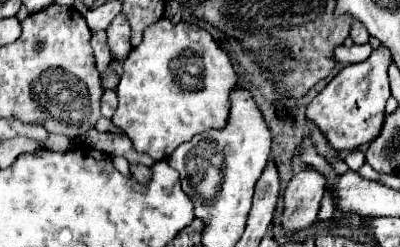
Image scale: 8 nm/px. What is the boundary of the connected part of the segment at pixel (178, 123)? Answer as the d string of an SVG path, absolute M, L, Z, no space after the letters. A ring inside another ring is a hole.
M162 18L144 30L144 40L124 60L122 80L116 90L118 108L112 116L112 124L126 132L126 136L132 140L138 152L150 154L154 160L166 160L174 148L178 148L182 142L188 142L192 136L206 132L206 130L222 130L226 126L226 120L230 114L230 92L236 86L238 86L238 76L230 64L228 54L212 40L212 36L206 30L192 26L192 24L184 24L184 22L174 26L170 20ZM176 50L202 50L202 62L204 62L202 80L196 88L180 86L176 82L176 74L170 68L170 62L180 58Z

